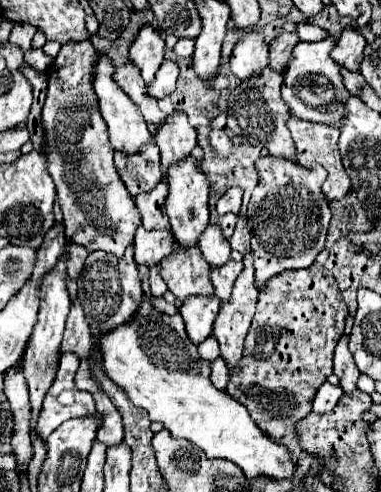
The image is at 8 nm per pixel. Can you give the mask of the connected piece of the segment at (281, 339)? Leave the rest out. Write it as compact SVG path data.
M313 263L307 269L293 269L273 275L261 289L257 301L257 313L253 317L251 329L245 337L245 349L239 365L229 365L229 383L227 393L247 407L255 423L273 435L277 443L285 443L293 451L293 459L299 459L301 447L297 435L293 435L293 423L311 413L311 403L317 389L333 373L333 347L343 335L345 317L349 315L347 303L341 297L335 277L319 263Z

